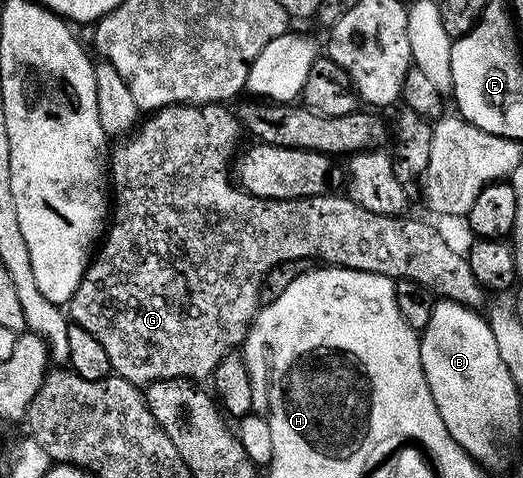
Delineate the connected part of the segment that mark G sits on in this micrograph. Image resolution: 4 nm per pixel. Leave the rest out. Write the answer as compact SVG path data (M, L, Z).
M225 104L169 105L163 109L155 109L135 128L133 133L125 139L119 140L115 144L118 145L115 149L113 146L108 157L108 173L112 178L112 216L109 218L108 228L105 230L100 248L93 254L86 273L82 276L79 289L69 301L68 317L73 324L84 327L84 331L88 331L88 335L94 336L103 345L110 360L110 368L117 376L128 379L139 387L145 387L151 381L163 381L177 377L193 379L198 383L202 383L205 377L206 380L213 378L220 359L224 359L224 355L235 352L245 342L250 322L253 321L254 314L260 308L262 282L266 280L271 271L292 259L313 259L315 257L318 260L315 262L325 263L330 267L379 273L399 281L415 281L424 286L435 298L443 301L455 301L471 307L478 307L478 304L481 303L484 290L472 275L470 264L466 262L465 256L461 252L458 254L426 221L413 221L410 215L400 217L389 217L386 213L376 215L376 211L366 211L352 198L347 195L337 197L333 191L327 191L318 197L301 197L287 201L254 197L246 192L232 180L232 162L236 156L236 150L239 148L238 140L241 137L244 137L244 130L242 124L238 122L238 114Z

